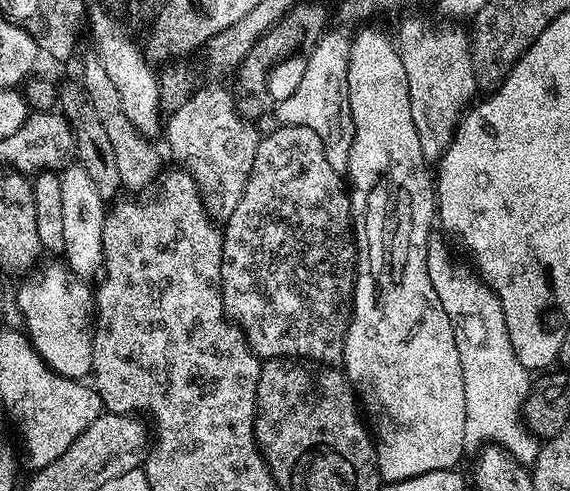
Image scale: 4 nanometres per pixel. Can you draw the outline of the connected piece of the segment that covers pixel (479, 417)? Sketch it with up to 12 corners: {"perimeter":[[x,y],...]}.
{"perimeter":[[429,246],[466,392],[465,448],[532,467],[531,373],[501,300]]}

